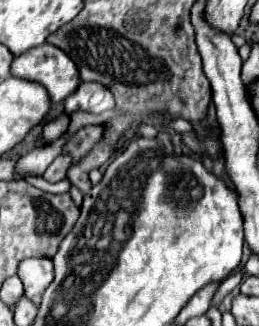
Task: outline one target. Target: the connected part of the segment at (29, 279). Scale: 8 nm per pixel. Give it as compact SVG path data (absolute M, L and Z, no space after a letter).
M26 258L20 268L18 276L24 284L24 294L32 298L34 304L40 304L40 294L54 278L54 266L50 258Z

